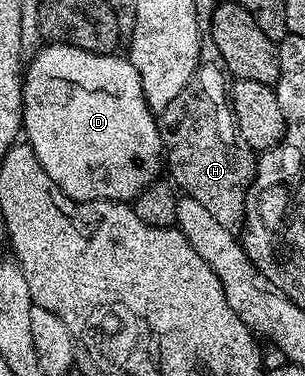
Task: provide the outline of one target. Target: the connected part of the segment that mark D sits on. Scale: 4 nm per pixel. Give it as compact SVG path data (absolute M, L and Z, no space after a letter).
M47 43L39 47L37 51L29 57L24 68L22 77L22 132L25 143L32 146L40 166L44 166L44 174L56 182L58 191L73 200L116 200L119 202L133 201L139 196L149 184L159 179L164 168L162 139L158 133L158 121L155 113L150 111L148 102L144 98L144 92L140 86L140 74L136 74L136 66L125 55L107 54L101 56L88 50L80 50L76 46L67 44Z

